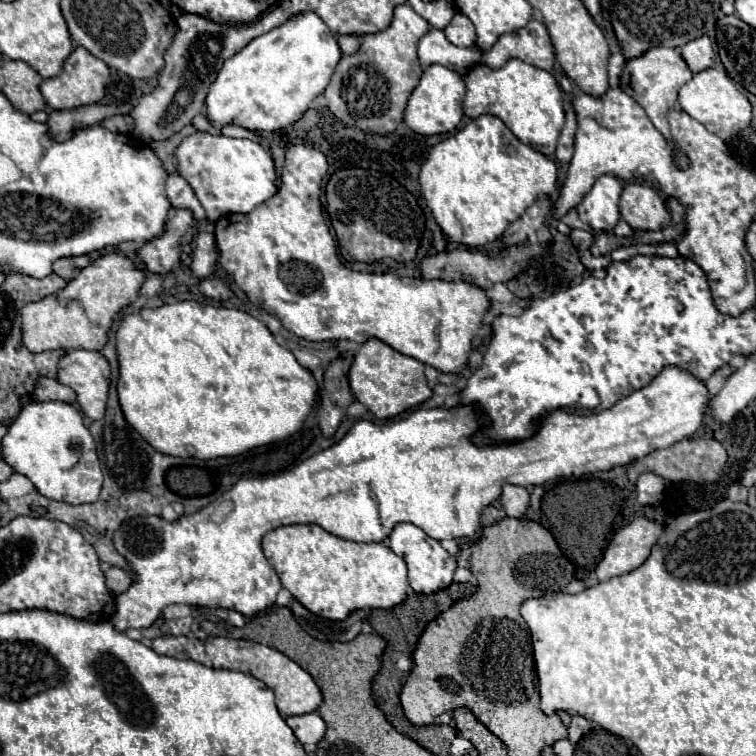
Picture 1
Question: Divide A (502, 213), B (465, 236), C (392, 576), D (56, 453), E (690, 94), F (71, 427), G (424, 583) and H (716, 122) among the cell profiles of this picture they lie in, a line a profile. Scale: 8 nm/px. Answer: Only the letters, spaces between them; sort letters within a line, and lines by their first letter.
A B
C
D F
E H
G

